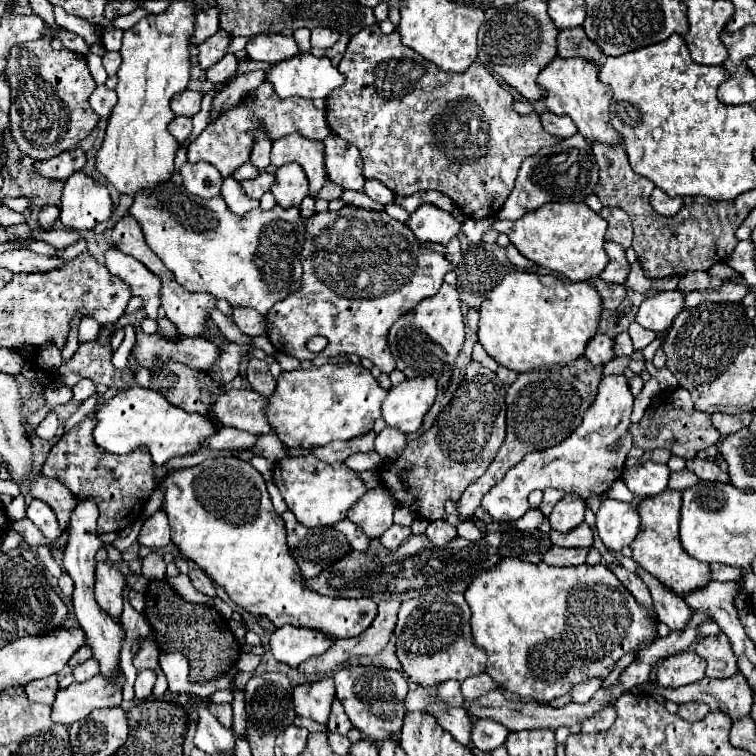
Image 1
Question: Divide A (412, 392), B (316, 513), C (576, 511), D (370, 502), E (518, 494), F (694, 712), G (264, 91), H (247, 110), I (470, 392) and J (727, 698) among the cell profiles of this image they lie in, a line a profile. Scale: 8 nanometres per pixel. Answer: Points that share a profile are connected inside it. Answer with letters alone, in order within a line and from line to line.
A
B
C
D
E
F
G H
I
J

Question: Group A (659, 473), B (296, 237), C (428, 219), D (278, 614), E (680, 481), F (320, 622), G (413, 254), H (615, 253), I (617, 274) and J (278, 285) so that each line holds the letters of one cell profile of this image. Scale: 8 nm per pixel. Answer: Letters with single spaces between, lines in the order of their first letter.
A
B J
C
D F
E
G
H I

